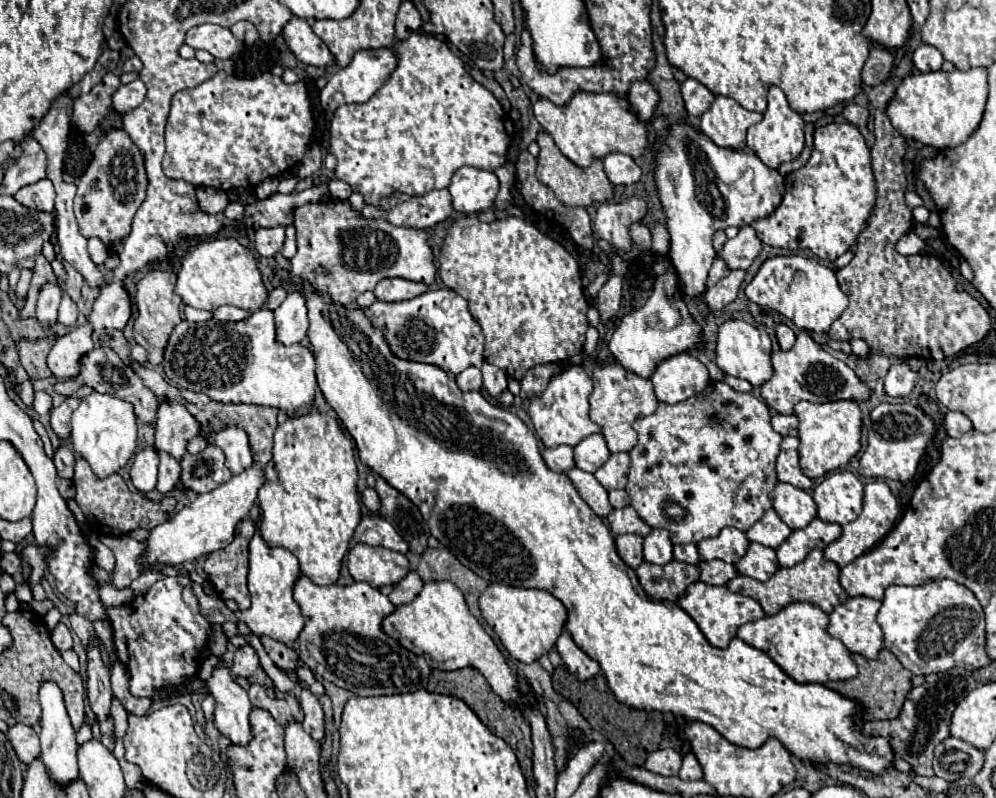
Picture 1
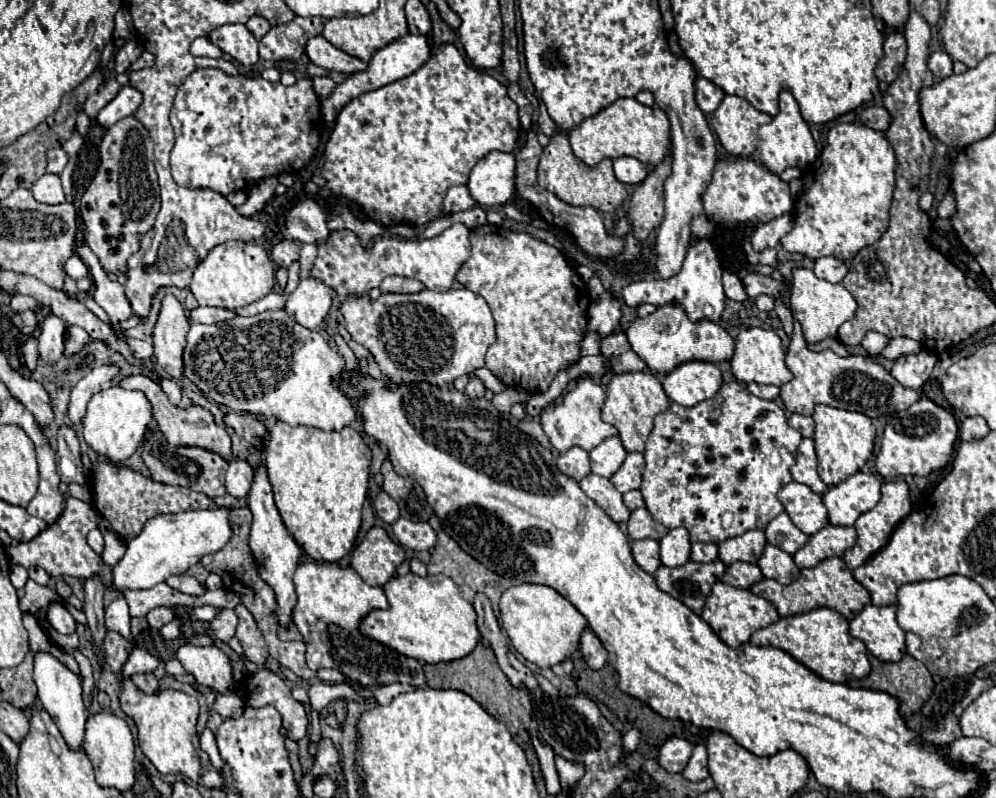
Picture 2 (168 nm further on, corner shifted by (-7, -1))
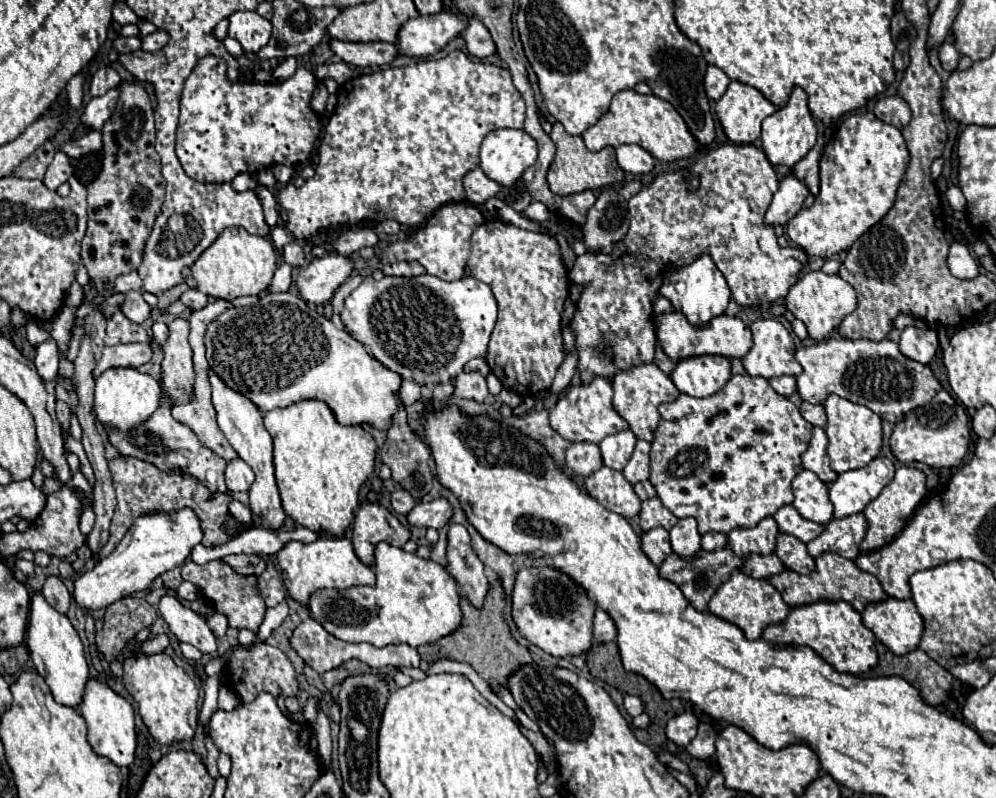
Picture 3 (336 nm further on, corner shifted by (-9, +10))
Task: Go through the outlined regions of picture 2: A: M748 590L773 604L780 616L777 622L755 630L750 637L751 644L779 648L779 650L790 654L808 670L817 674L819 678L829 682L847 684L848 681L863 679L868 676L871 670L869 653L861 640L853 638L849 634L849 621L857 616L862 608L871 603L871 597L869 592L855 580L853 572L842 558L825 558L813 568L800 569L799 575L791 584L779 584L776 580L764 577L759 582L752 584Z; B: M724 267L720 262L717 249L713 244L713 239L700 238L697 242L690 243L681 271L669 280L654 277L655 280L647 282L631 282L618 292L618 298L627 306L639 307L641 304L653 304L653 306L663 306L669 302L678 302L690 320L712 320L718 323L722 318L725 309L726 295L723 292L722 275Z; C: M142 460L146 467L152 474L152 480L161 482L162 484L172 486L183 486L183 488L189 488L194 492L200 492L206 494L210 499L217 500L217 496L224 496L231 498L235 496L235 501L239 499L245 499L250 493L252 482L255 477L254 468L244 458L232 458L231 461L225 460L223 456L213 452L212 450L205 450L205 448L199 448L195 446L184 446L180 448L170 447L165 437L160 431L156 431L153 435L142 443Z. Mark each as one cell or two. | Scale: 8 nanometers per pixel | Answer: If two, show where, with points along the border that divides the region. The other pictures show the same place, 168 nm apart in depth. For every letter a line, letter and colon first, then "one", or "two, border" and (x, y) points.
A: two, border (780, 617), (793, 615), (815, 607), (826, 606), (838, 611), (848, 621)
B: one
C: two, border (229, 461), (224, 476), (224, 485), (228, 495)

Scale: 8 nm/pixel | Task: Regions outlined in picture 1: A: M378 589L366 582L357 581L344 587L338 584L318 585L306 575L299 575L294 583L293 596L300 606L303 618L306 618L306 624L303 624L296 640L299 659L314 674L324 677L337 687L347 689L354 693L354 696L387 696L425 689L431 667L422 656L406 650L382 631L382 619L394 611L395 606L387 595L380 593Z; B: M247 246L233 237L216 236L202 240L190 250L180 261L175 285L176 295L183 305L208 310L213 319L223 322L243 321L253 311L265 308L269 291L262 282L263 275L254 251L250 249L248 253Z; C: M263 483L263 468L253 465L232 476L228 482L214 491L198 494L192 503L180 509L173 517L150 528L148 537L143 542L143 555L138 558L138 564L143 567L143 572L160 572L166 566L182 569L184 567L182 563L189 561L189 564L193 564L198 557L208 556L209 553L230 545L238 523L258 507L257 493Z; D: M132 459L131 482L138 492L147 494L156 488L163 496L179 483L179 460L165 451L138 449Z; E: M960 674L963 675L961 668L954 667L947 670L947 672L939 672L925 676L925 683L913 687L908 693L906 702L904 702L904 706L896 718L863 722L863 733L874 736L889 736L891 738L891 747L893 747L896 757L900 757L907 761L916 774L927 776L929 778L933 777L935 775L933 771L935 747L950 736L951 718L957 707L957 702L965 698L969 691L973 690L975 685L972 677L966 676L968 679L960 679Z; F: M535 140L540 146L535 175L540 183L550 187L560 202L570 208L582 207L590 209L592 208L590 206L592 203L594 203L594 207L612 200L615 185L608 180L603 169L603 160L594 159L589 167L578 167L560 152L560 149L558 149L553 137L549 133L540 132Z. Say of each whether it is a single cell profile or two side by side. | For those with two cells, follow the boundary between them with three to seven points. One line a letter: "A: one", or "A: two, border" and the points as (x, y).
A: one
B: two, border (211, 312), (221, 304), (231, 304), (243, 308), (249, 313)
C: one
D: two, border (157, 450), (158, 472), (156, 487)
E: one
F: one

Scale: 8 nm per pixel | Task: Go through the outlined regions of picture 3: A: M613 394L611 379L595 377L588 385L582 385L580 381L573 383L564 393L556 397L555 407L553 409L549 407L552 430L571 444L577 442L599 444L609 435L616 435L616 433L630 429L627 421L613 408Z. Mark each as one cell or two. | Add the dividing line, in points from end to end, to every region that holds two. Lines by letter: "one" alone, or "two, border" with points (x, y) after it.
A: one

